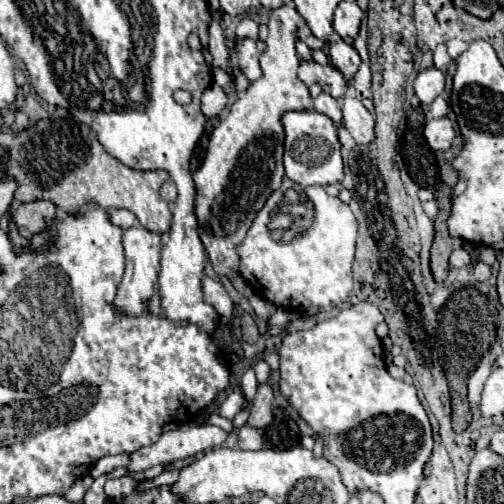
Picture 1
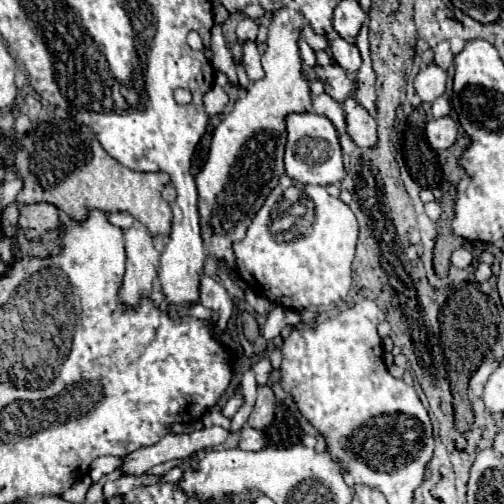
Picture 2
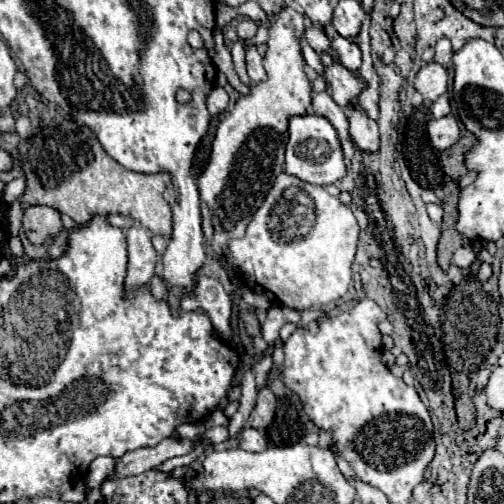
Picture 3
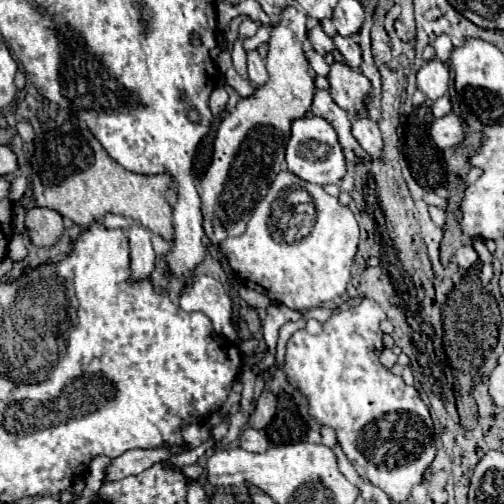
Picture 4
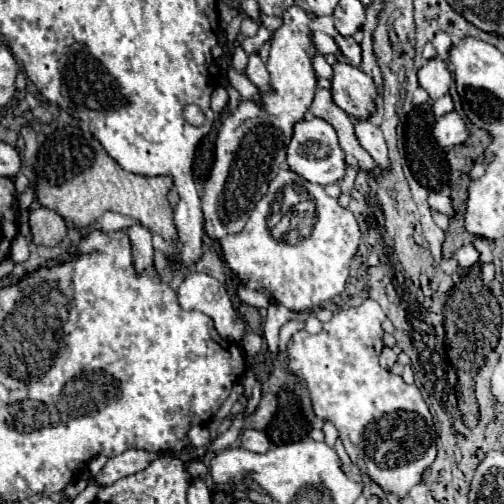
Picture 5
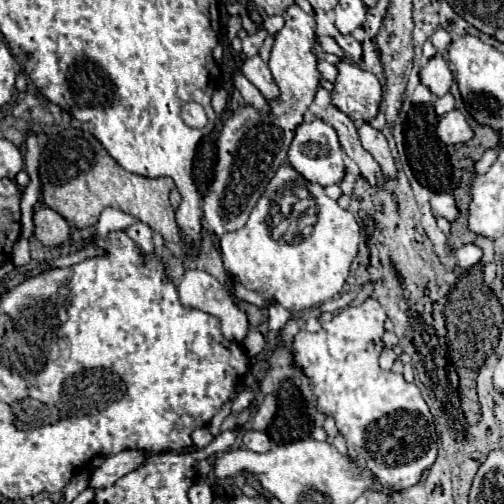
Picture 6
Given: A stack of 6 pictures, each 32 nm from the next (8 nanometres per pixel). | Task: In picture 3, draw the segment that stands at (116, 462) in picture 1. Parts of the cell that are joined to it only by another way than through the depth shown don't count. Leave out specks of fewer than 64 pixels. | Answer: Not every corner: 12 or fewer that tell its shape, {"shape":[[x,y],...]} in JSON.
{"shape":[[96,458],[88,468],[86,494],[106,480],[114,458]]}

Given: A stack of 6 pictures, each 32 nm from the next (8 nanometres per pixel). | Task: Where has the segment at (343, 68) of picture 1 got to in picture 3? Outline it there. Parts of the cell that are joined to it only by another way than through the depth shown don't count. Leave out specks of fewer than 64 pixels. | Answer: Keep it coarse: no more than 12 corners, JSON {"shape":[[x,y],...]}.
{"shape":[[336,36],[332,48],[340,64],[356,72],[362,54],[356,42]]}

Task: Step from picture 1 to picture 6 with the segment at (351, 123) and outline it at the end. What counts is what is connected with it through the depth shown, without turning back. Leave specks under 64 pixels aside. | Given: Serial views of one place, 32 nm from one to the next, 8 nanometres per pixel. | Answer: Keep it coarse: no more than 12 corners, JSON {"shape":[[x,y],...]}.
{"shape":[[370,124],[358,128],[362,146],[382,166],[386,178],[396,178],[396,162],[388,140]]}

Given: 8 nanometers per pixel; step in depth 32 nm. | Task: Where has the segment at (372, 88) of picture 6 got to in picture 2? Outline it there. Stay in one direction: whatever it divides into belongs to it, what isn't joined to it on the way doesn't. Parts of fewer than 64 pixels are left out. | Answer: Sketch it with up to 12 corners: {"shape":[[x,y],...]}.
{"shape":[[338,64],[316,68],[338,104],[356,92],[356,80]]}

